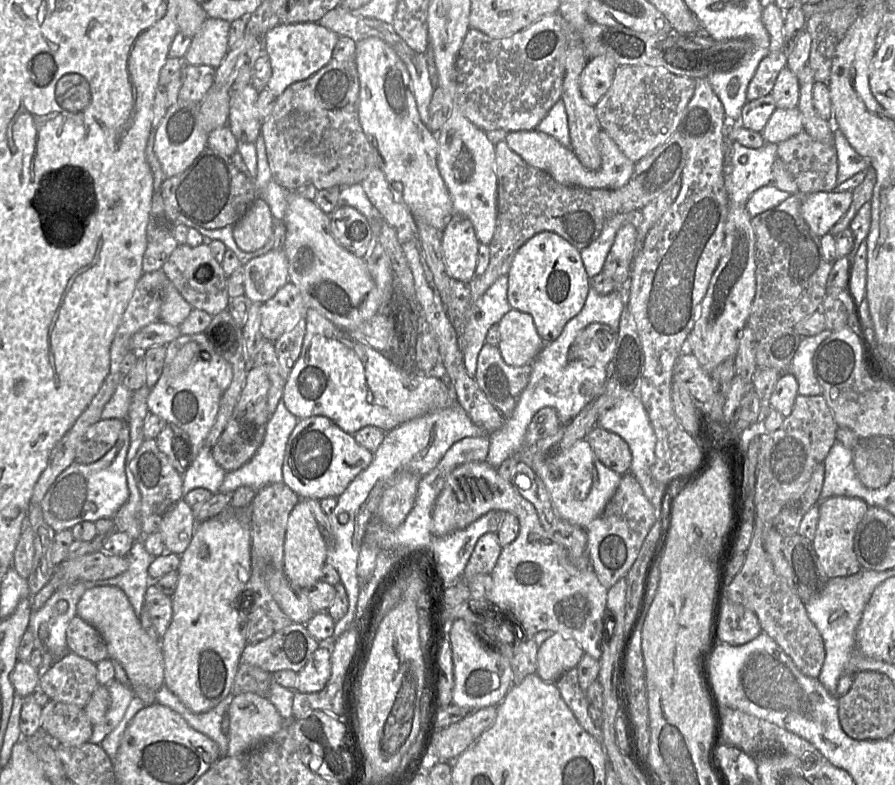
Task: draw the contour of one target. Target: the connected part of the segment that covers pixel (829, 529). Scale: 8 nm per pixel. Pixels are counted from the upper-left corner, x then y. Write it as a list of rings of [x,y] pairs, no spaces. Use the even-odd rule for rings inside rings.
[[[845,496],[830,497],[819,504],[819,520],[812,545],[828,579],[852,576],[862,570],[854,551],[854,535],[868,507],[862,499]]]

